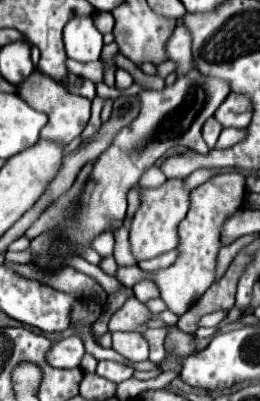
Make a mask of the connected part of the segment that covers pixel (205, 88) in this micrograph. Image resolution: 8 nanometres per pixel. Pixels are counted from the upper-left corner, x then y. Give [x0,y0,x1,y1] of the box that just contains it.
[30,71,230,273]

